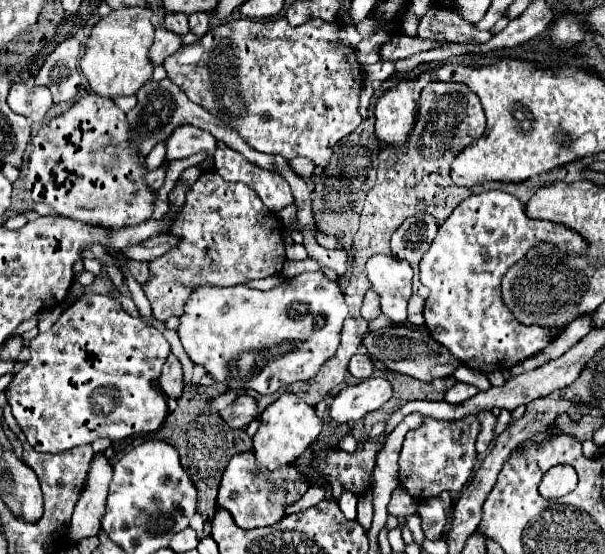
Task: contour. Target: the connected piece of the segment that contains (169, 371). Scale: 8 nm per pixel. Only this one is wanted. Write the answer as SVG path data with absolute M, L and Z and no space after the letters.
M168 356L166 360L166 366L162 370L162 376L160 376L160 386L164 390L166 396L172 396L172 398L178 398L182 394L182 388L184 388L184 378L182 378L182 364L178 362L176 356Z

